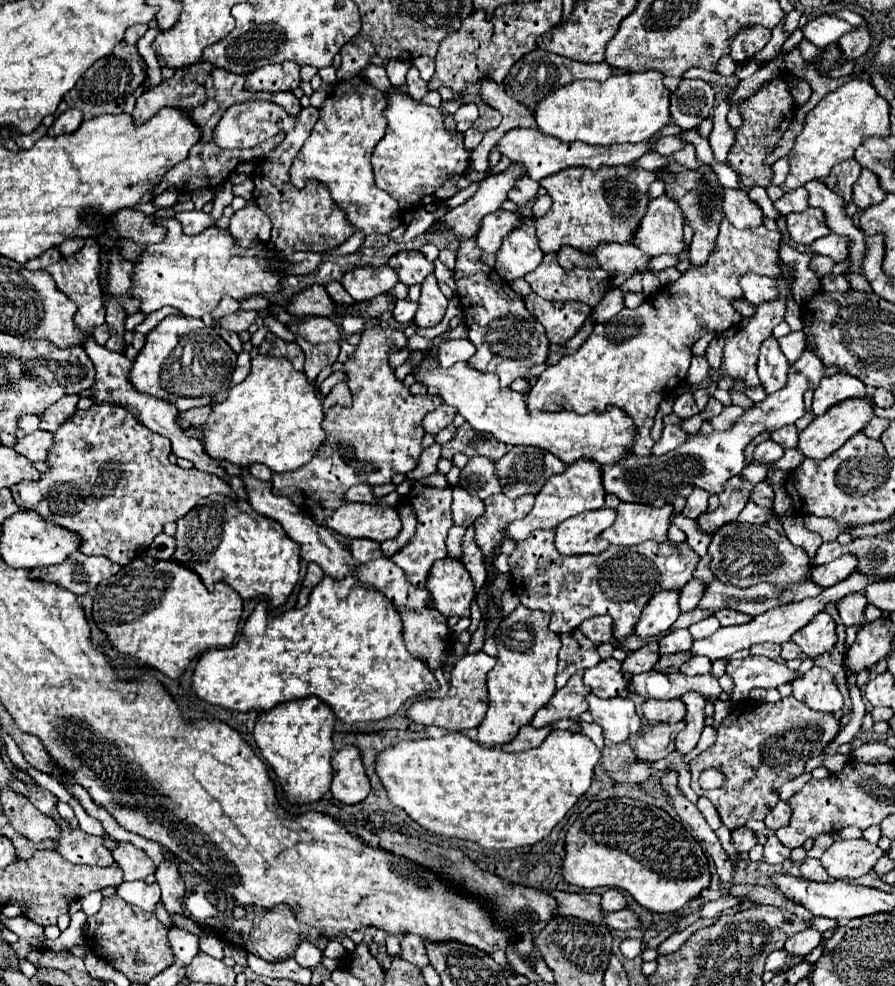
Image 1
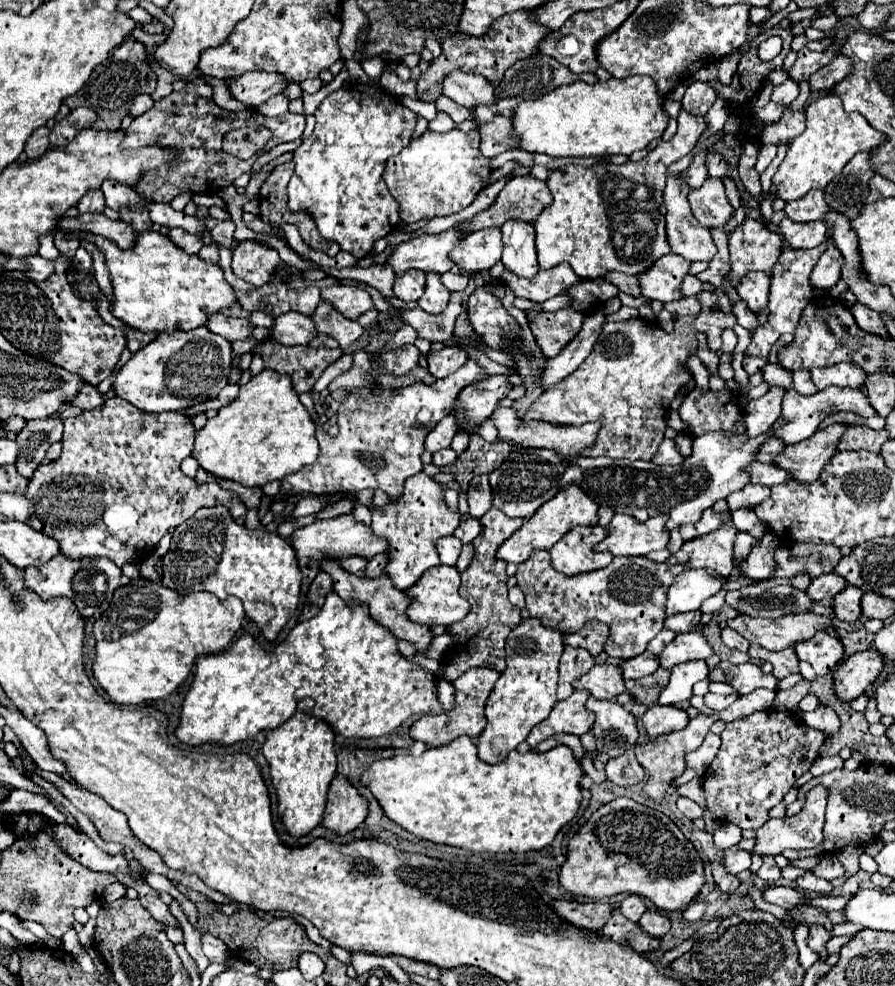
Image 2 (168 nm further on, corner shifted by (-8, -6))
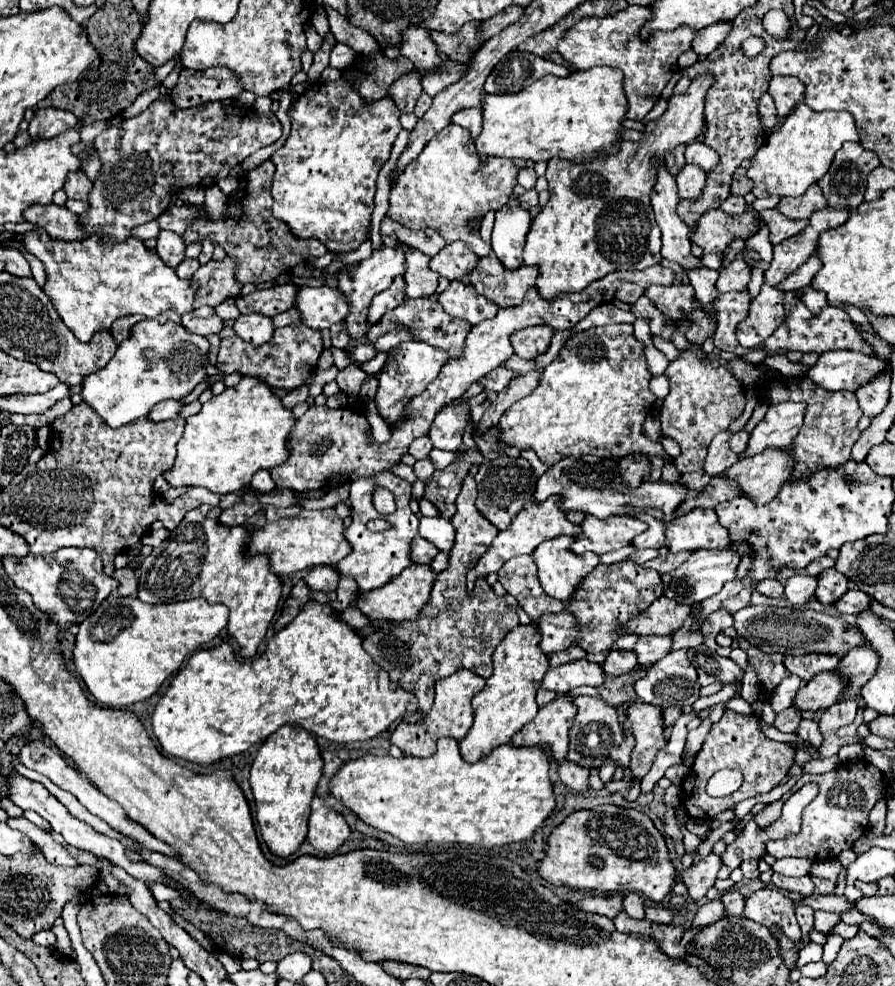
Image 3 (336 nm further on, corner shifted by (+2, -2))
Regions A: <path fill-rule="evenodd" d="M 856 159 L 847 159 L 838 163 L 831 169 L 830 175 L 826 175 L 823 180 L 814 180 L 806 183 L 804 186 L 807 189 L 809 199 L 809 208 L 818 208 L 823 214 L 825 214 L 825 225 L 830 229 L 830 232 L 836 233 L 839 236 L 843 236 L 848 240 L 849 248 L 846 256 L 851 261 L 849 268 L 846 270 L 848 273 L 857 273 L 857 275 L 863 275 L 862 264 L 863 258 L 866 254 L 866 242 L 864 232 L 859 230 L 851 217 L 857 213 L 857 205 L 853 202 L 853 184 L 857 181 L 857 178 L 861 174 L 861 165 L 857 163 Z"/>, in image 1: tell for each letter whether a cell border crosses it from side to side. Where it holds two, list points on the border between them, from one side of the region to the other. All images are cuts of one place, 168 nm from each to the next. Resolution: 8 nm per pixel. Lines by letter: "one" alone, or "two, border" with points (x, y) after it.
A: two, border (822, 180), (830, 190), (843, 199), (845, 211), (851, 216)

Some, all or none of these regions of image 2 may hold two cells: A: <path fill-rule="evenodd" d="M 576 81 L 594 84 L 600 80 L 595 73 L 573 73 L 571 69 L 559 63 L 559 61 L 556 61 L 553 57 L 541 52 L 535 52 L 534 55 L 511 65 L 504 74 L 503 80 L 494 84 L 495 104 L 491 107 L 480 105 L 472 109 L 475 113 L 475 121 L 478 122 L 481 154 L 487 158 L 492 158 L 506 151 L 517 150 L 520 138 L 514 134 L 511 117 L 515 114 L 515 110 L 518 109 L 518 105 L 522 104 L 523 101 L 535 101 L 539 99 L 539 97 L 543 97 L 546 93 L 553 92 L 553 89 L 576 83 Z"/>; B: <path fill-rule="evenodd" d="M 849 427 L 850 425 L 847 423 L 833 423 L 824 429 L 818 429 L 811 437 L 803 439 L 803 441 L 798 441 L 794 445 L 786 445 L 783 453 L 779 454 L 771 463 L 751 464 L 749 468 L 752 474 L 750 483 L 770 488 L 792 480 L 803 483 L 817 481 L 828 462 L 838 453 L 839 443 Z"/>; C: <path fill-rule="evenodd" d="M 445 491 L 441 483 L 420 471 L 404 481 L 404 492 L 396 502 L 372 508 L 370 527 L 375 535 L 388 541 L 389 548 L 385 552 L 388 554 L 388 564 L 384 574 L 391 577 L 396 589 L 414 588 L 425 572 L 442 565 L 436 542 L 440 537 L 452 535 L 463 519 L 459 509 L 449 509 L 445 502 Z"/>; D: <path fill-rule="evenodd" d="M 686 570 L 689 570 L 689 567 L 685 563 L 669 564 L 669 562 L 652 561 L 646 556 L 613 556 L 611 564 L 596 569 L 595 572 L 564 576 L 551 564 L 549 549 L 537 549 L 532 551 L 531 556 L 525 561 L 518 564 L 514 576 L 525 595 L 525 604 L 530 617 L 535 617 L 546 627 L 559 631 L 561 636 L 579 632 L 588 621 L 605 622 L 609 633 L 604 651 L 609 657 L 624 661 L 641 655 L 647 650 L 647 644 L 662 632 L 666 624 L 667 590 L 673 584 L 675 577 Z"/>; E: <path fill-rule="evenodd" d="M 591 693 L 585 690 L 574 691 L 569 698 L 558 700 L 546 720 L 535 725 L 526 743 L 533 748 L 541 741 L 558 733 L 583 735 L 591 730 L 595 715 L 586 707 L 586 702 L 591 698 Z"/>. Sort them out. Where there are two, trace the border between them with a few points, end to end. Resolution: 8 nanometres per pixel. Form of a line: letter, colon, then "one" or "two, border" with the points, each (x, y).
A: two, border (510, 117), (503, 113), (495, 113), (489, 121), (478, 124)
B: two, border (771, 462), (786, 468), (792, 474), (793, 479)
C: one
D: one
E: one

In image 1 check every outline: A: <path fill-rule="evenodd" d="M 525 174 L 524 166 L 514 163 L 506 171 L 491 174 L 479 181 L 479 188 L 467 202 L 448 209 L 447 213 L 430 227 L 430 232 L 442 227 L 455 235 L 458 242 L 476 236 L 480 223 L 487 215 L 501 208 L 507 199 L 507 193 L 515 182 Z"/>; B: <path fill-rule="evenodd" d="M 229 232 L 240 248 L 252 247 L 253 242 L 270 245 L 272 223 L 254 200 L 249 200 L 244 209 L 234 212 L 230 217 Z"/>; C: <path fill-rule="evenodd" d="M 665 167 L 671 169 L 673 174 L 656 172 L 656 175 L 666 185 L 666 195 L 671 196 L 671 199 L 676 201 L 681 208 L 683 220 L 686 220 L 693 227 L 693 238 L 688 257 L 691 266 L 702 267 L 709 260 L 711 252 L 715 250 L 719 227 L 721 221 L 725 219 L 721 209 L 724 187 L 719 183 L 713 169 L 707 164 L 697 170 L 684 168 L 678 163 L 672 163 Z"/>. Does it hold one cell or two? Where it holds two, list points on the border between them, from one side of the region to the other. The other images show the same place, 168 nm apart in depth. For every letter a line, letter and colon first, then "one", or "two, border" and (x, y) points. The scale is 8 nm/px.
A: one
B: one
C: one

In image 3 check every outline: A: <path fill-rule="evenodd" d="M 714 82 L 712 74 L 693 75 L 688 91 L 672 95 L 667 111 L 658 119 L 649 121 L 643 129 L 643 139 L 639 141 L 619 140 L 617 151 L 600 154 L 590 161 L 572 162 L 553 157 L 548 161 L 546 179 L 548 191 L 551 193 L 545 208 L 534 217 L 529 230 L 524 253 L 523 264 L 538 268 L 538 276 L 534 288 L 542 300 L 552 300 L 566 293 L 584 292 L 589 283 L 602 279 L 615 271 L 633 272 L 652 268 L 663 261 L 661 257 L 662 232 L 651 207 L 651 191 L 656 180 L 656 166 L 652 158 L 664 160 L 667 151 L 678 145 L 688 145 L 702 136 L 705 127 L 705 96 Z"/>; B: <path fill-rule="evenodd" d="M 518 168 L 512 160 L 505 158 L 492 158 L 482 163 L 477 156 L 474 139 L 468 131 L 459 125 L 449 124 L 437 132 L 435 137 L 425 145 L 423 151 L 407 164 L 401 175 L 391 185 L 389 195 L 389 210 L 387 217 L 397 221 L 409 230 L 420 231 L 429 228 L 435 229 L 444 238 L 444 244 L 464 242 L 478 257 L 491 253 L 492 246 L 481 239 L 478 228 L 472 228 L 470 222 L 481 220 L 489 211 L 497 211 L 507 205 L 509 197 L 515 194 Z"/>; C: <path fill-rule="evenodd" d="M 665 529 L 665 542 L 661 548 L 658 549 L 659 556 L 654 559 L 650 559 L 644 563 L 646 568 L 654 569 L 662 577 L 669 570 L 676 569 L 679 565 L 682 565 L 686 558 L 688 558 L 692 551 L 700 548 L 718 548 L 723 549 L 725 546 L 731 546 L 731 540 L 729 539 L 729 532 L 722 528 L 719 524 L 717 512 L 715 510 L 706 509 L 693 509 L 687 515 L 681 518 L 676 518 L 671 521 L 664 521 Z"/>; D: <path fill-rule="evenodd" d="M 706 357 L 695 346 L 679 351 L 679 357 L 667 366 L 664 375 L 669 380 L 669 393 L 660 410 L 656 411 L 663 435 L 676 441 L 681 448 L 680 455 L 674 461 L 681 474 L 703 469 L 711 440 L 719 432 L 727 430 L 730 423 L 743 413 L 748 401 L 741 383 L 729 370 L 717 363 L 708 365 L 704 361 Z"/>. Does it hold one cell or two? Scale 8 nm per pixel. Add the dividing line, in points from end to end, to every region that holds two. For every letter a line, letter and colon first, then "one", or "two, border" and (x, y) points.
A: one
B: one
C: two, border (690, 552), (683, 550), (660, 555)
D: one

